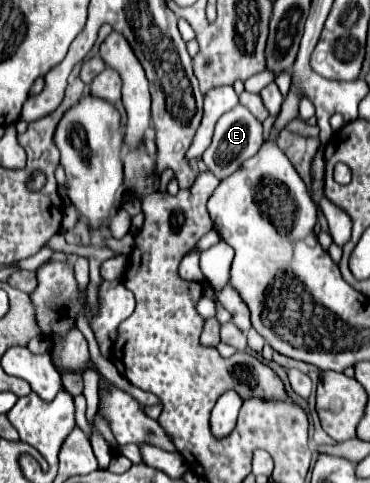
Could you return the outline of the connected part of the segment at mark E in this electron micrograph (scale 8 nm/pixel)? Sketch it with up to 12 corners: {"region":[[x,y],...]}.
{"region":[[237,105],[201,159],[217,179],[261,149],[261,123]]}

